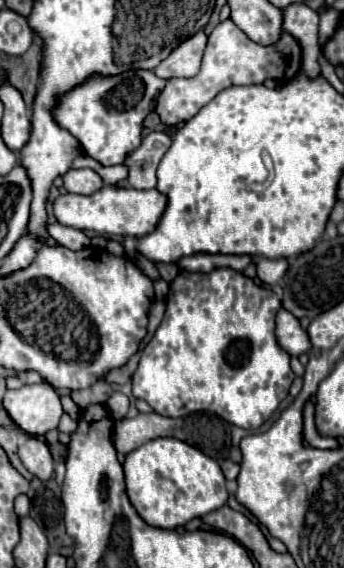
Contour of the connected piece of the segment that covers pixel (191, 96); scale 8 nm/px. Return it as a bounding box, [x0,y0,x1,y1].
[157,20,301,126]

